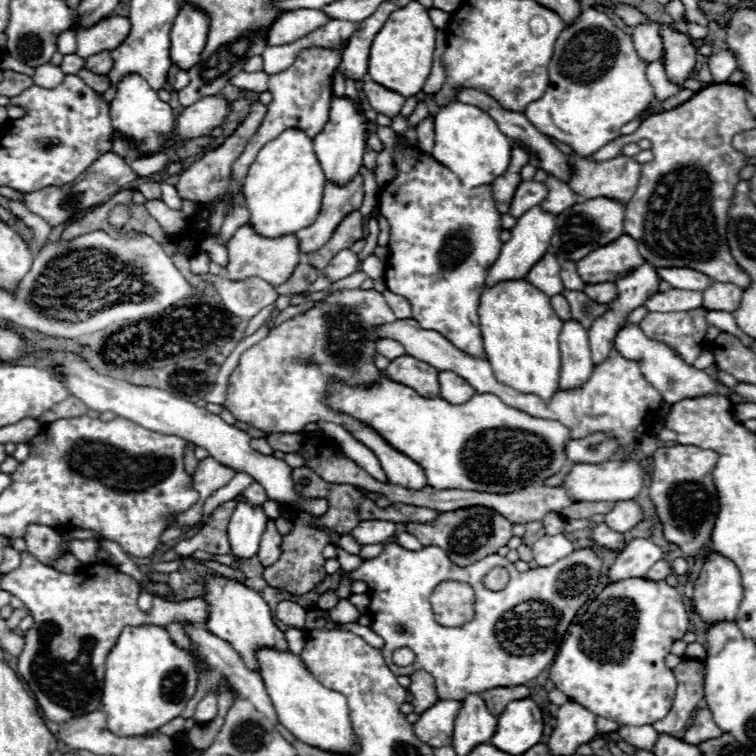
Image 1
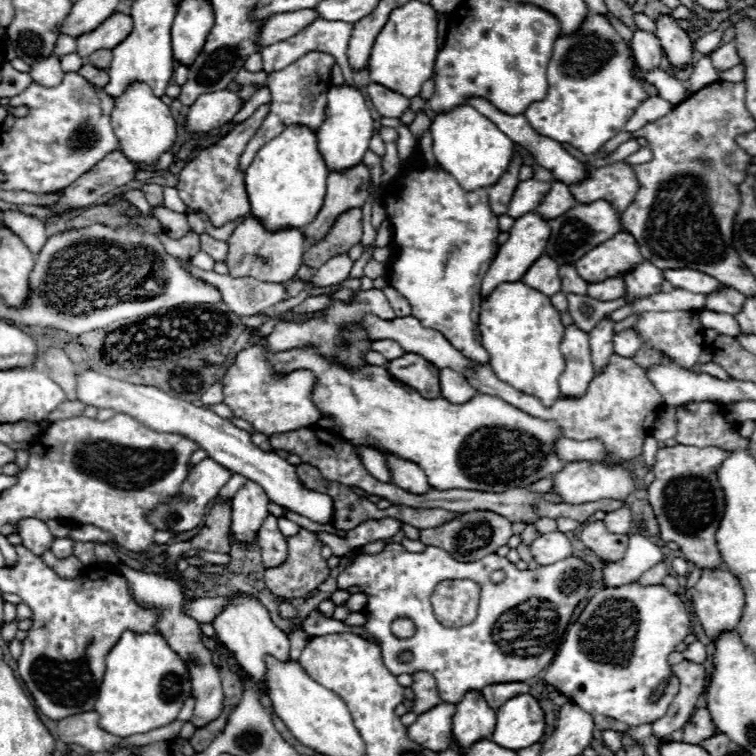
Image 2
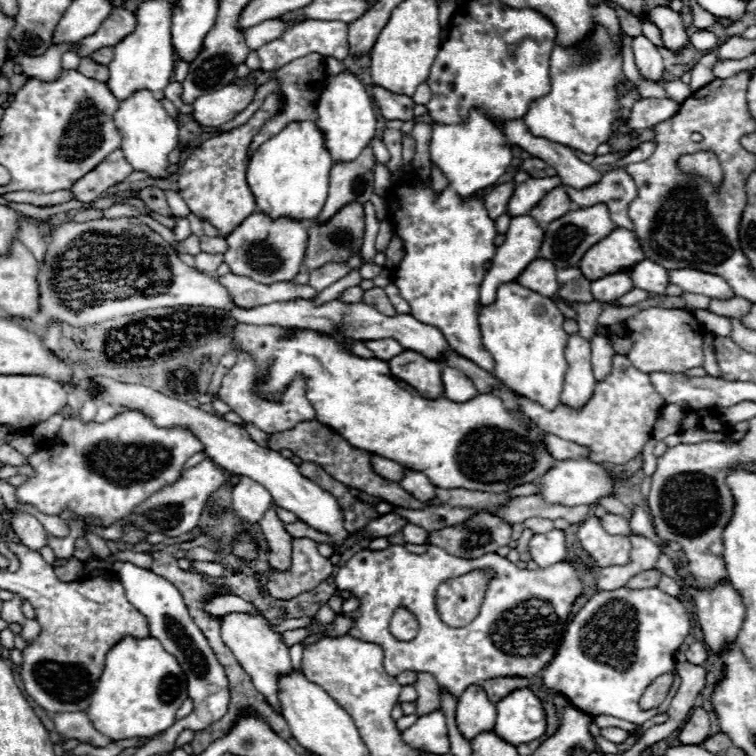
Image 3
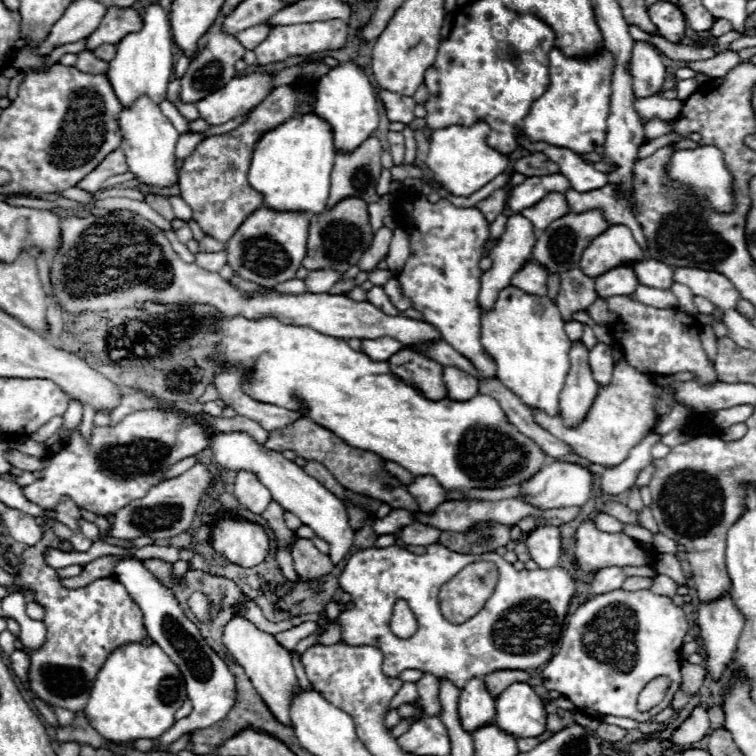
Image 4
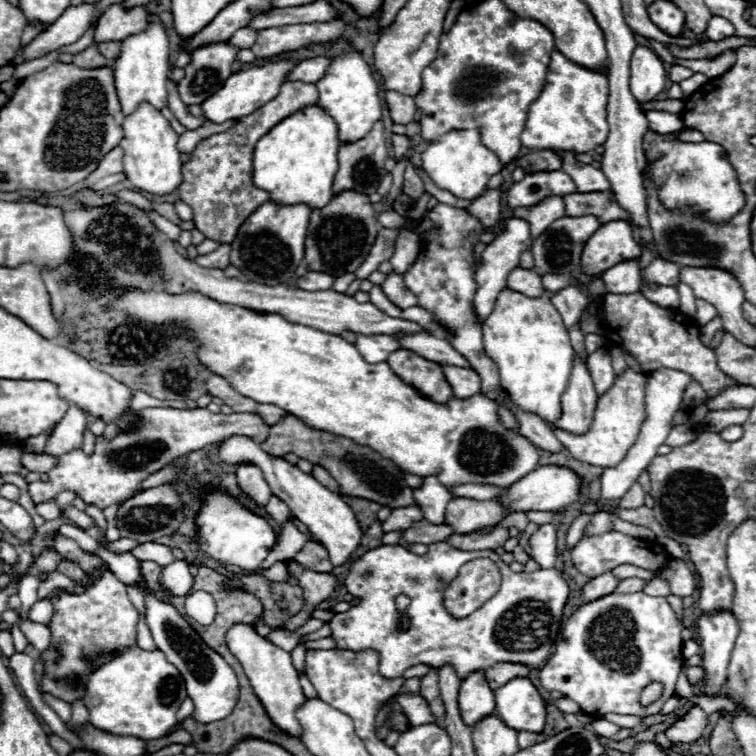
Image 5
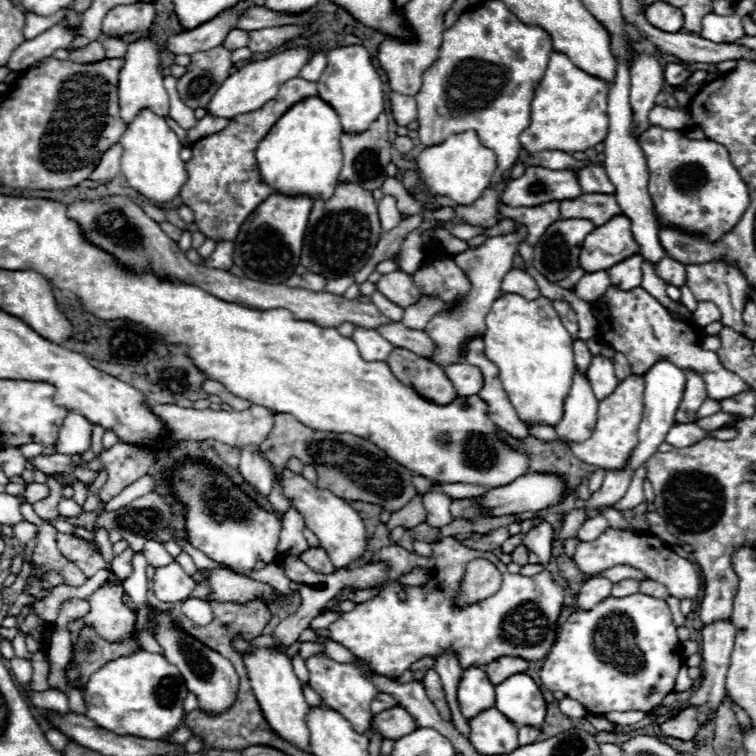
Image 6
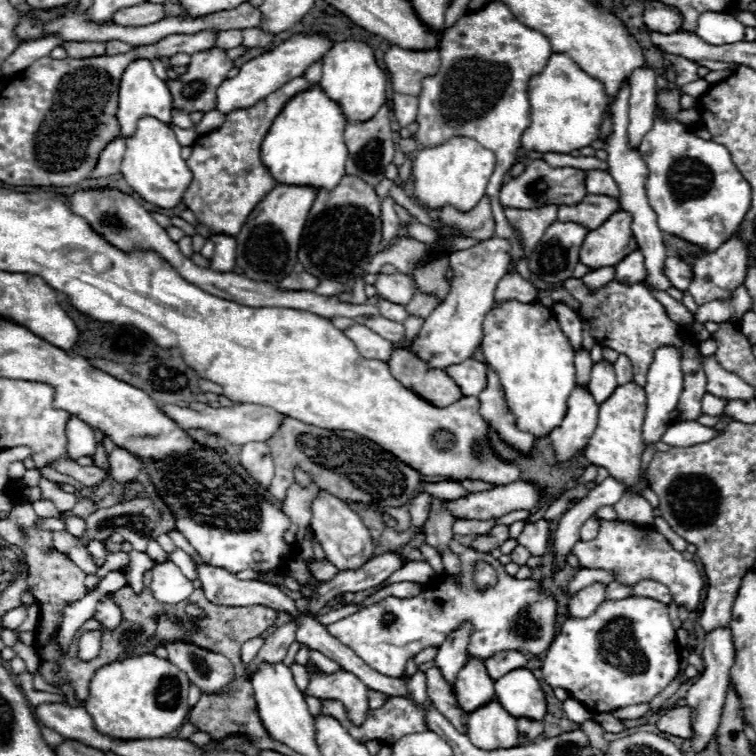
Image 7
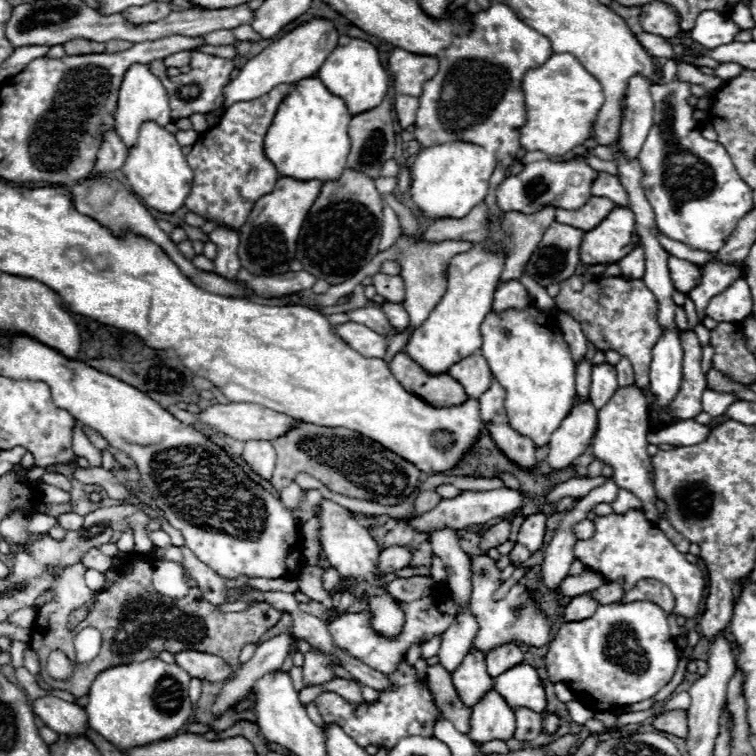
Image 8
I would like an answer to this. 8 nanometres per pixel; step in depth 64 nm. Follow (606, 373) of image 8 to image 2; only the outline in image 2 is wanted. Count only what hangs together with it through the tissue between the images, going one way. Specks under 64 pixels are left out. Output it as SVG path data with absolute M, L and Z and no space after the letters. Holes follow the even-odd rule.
M600 320L596 324L596 328L590 332L590 350L592 350L594 374L602 372L602 368L606 368L610 356L614 354L614 348L612 348L612 336L614 336L612 324L614 322L610 322L610 320Z

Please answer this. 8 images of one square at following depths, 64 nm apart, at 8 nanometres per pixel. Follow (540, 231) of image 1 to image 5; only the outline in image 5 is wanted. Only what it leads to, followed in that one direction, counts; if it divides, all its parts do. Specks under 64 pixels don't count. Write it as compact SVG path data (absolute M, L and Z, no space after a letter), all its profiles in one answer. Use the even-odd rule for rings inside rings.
M508 218L506 220L506 232L496 236L478 256L478 262L474 266L474 282L478 282L478 288L476 288L476 294L474 294L474 312L476 312L476 318L478 322L482 324L482 320L486 320L486 316L492 312L494 308L494 302L500 294L500 290L506 288L506 276L518 266L518 260L520 260L520 254L522 250L530 248L530 226L526 220L520 220L520 218Z

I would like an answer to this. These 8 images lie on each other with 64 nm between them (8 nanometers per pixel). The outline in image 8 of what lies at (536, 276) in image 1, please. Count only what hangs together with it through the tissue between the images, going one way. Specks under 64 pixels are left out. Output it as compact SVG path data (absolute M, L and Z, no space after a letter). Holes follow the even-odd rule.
M516 280L506 282L502 286L496 288L494 292L494 302L492 302L492 312L506 312L510 308L514 310L522 310L530 306L530 298L528 292L524 290L524 286Z

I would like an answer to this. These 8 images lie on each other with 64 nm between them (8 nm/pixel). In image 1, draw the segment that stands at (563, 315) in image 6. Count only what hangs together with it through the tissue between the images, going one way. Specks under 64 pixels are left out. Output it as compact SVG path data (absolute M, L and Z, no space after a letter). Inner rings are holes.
M570 260L562 262L560 278L562 278L562 284L564 284L566 290L578 290L578 292L582 292L582 288L586 286L582 282L582 278L578 276L578 272L576 272L576 262L570 262Z

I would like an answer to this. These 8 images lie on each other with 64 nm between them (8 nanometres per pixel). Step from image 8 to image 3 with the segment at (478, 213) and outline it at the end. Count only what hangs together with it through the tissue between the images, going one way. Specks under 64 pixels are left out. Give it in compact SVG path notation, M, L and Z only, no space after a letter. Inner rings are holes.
M506 182L506 184L500 184L498 188L494 188L486 198L484 198L484 204L486 204L486 212L492 220L496 220L498 216L502 216L506 212L506 206L508 206L508 200L512 196L512 190L514 190L514 182Z

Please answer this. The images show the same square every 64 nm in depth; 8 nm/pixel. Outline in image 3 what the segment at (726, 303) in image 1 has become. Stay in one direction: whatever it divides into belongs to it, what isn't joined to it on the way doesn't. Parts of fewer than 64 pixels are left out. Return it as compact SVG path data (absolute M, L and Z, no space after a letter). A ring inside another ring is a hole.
M736 296L736 298L732 298L732 300L728 300L728 302L720 302L720 300L710 300L710 312L714 312L714 314L718 314L718 316L746 316L748 312L750 312L750 302L748 300L744 300L744 298L740 298L740 296Z

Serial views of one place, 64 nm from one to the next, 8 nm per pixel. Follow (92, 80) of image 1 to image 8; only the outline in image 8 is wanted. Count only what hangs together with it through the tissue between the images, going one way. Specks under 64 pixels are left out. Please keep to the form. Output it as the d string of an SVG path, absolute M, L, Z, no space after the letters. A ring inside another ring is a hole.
M68 40L62 44L66 54L96 54L104 52L102 42L92 42L92 40Z

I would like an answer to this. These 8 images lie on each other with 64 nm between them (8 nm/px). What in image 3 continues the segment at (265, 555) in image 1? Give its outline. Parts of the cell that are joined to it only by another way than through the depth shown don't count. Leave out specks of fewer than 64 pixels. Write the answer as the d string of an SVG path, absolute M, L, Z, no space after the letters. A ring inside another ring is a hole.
M274 504L266 510L266 516L262 516L260 526L270 550L270 566L280 572L288 572L292 564L292 536L284 530L284 522L278 518Z

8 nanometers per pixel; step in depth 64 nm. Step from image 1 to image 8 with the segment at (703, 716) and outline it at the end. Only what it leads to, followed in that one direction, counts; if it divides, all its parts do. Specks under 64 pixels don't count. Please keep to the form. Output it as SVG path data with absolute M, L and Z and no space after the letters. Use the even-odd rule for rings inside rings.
M684 710L664 712L652 720L652 726L660 732L668 732L668 734L674 734L678 738L688 736L688 716Z

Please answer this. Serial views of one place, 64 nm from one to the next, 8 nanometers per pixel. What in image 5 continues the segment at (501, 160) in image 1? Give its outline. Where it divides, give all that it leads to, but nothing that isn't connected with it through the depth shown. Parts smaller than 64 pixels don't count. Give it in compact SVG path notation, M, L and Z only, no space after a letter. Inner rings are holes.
M452 130L422 152L420 168L438 188L448 190L460 200L474 200L486 190L488 180L502 170L502 164L492 150L484 148L480 140L480 130Z

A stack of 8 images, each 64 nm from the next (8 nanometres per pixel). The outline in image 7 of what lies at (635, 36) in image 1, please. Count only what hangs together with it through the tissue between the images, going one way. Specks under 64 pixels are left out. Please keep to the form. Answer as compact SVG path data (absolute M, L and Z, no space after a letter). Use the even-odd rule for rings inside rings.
M646 66L632 72L630 82L630 122L628 122L628 138L630 148L638 148L642 136L650 132L654 110L656 110L656 72Z

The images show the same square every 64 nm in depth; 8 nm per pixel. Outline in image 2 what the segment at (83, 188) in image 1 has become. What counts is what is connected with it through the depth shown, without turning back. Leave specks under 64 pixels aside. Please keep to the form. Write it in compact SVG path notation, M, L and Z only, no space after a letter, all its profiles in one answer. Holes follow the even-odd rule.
M110 152L110 156L102 158L90 172L80 176L72 186L62 190L62 198L52 208L64 212L66 208L86 208L98 204L102 196L112 192L114 188L128 184L134 180L136 166L120 152Z

